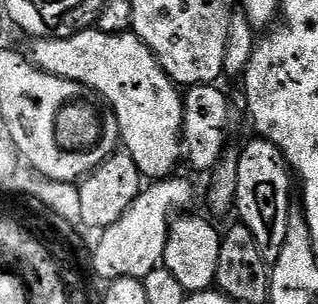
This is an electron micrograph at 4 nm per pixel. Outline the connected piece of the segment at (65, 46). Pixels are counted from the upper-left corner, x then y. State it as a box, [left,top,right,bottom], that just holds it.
[32,30,183,180]

